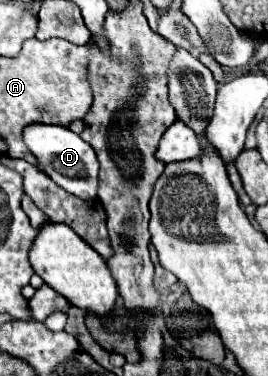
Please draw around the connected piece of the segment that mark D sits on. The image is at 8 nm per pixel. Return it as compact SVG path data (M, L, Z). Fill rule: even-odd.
M34 124L24 130L24 142L32 150L32 154L38 158L38 162L44 166L48 176L66 192L82 198L82 200L94 200L98 190L98 158L96 152L88 142L84 142L78 134L74 134L68 128L60 126L42 126Z

